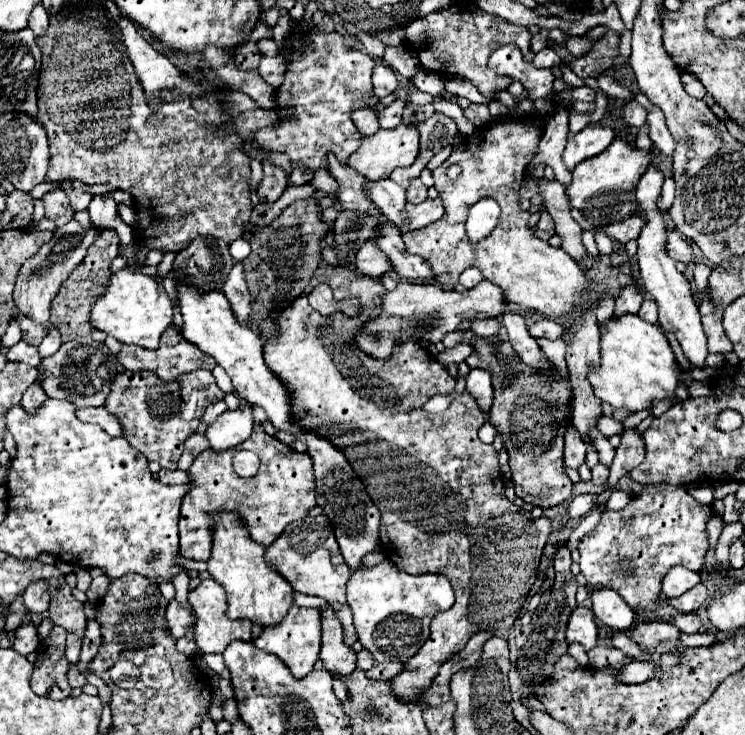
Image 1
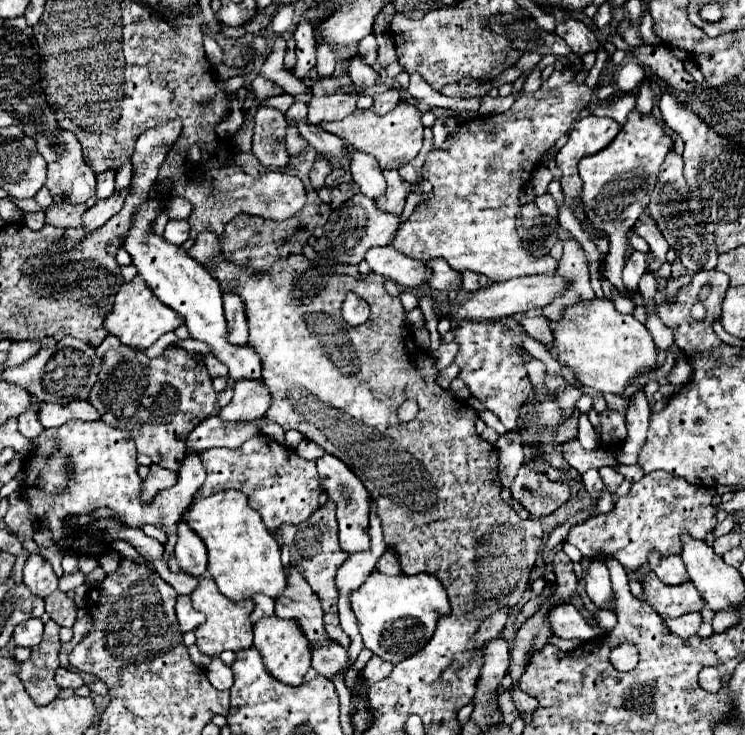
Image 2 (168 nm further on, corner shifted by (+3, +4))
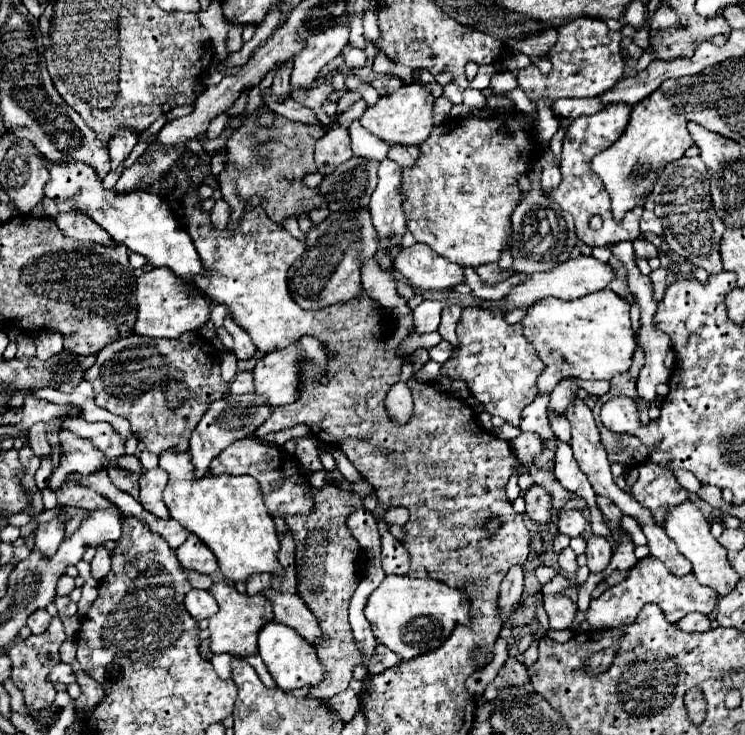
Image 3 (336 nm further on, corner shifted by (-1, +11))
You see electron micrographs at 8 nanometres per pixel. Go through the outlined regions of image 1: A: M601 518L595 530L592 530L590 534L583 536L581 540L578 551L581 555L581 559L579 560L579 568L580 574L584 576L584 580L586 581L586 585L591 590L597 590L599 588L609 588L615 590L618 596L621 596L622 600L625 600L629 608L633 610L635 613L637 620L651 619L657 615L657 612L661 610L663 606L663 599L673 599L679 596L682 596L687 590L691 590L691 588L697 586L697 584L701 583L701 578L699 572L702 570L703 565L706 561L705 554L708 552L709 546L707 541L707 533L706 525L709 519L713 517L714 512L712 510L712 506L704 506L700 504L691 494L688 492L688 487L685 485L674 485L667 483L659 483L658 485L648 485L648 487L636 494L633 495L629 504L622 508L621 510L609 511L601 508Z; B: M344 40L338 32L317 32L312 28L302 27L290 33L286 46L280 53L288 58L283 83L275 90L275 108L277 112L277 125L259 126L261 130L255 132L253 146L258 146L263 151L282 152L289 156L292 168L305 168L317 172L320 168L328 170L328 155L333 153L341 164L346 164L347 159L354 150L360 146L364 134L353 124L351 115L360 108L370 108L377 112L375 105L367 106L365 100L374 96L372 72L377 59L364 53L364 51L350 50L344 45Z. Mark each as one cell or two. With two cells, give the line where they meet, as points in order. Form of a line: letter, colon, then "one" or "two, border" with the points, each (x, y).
A: two, border (698, 573), (683, 565), (674, 565), (661, 580), (660, 590), (663, 598)
B: one

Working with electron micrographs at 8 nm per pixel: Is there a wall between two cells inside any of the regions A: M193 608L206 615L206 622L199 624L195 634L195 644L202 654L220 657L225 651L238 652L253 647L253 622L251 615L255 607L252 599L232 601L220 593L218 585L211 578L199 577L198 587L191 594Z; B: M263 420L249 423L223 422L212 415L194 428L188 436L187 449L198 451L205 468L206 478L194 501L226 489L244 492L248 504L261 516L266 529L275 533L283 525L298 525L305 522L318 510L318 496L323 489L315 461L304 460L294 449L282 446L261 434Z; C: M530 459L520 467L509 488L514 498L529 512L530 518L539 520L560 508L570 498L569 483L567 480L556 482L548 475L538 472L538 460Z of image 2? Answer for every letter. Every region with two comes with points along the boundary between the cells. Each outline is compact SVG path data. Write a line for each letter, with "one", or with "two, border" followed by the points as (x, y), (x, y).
A: one
B: two, border (260, 433), (251, 436), (235, 449), (214, 446), (202, 449), (199, 453)
C: one

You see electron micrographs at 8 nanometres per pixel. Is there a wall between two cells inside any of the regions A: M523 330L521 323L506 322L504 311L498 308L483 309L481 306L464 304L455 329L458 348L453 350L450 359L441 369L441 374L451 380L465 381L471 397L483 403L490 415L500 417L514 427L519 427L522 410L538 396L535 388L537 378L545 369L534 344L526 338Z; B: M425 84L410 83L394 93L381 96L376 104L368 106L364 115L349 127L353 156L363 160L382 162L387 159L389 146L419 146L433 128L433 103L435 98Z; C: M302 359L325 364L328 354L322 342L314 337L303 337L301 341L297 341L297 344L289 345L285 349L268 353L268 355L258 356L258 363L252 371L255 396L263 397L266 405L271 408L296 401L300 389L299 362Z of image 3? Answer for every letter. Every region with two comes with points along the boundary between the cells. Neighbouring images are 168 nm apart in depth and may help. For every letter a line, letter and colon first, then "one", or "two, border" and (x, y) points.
A: one
B: two, border (359, 120), (368, 131), (379, 137), (388, 146)
C: one

